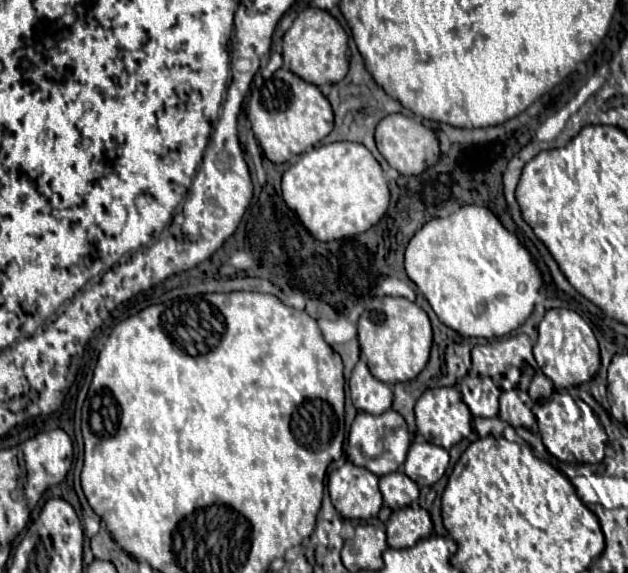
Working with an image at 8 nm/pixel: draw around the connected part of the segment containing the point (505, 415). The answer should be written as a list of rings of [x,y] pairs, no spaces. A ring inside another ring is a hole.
[[[512,389],[502,391],[499,398],[499,416],[514,428],[531,428],[536,420],[527,392]]]

